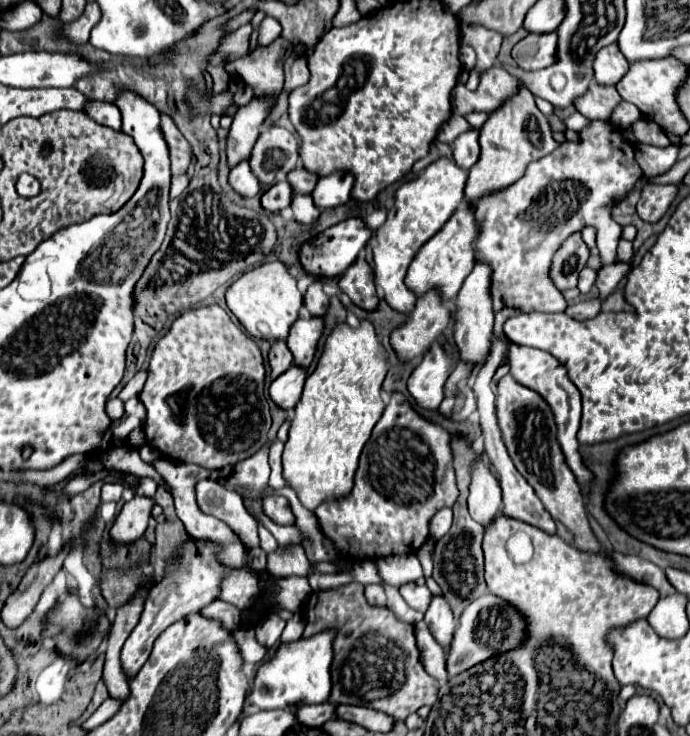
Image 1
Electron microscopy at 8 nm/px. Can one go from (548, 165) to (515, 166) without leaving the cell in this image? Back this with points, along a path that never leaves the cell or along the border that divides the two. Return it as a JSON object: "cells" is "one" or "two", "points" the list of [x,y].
{"cells":"two","points":[[501,190],[519,181],[532,161],[540,160],[543,156],[554,152],[555,148],[559,146]]}

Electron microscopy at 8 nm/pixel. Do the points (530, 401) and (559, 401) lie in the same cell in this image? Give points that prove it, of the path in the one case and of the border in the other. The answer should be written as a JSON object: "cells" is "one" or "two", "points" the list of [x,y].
{"cells":"two","points":[[510,373],[519,384],[538,392],[551,407],[555,424],[557,425],[556,437],[559,446],[563,451],[567,466],[569,466],[577,479]]}

